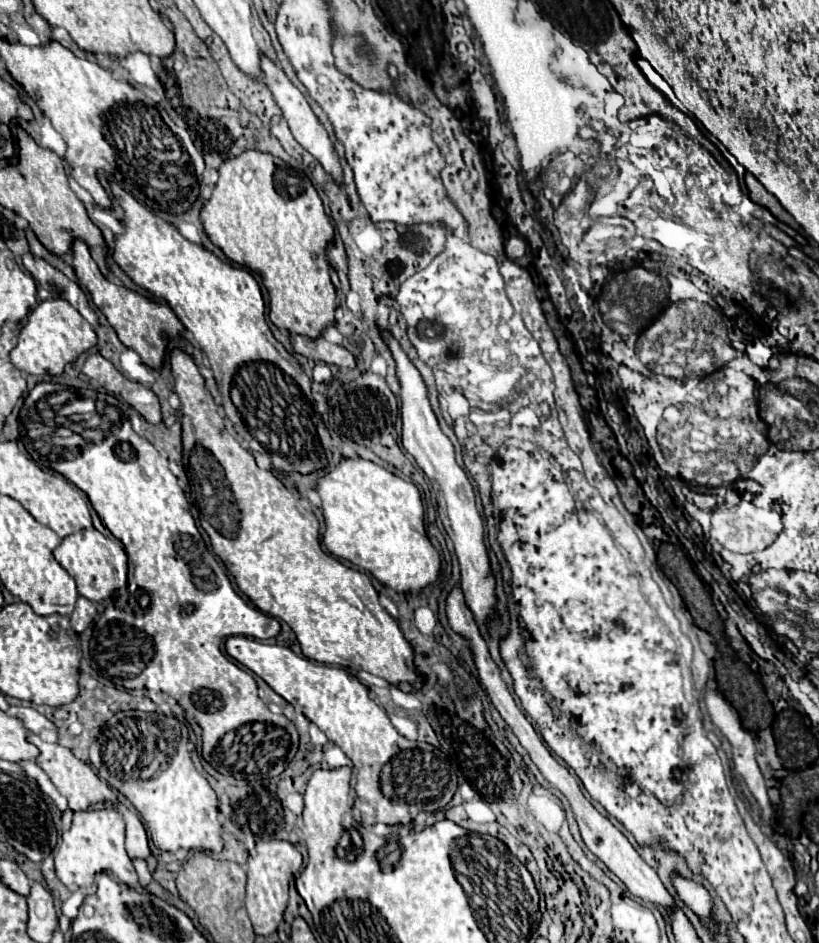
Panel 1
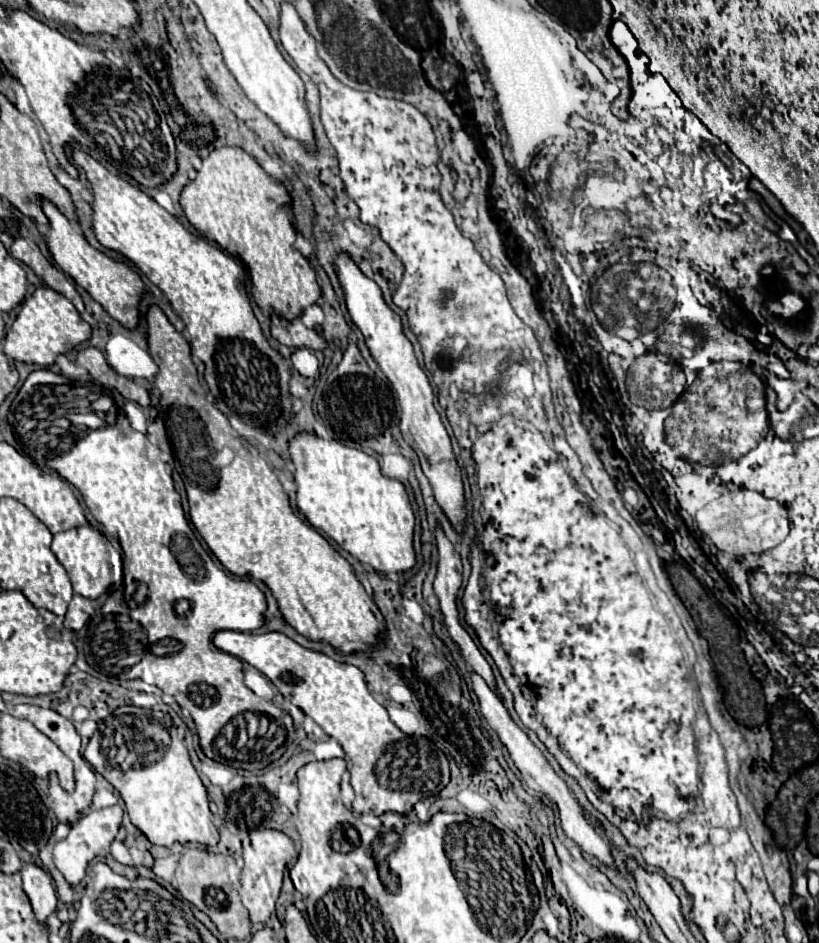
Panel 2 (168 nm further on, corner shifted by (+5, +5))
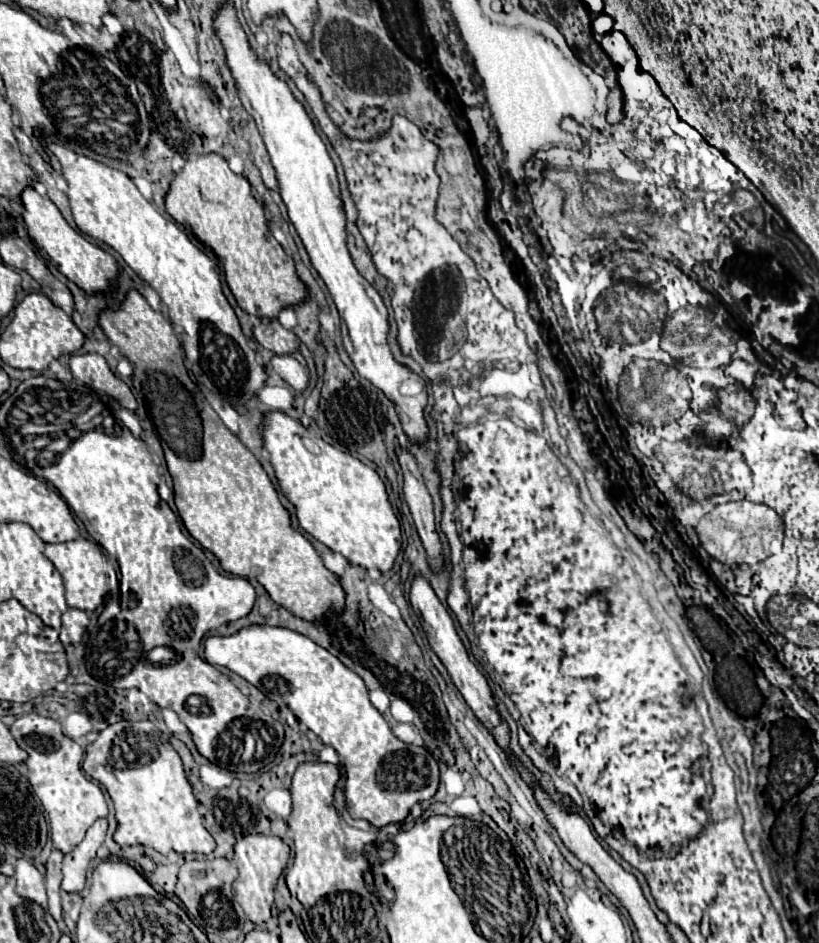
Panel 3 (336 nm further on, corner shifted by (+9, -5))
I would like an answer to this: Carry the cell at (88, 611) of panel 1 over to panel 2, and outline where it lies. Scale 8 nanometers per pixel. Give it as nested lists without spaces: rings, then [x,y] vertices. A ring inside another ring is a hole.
[[[79,594],[73,596],[73,600],[69,602],[69,610],[65,614],[65,628],[69,630],[81,630],[85,626],[85,622],[89,620],[89,616],[93,614],[93,606],[89,598],[83,598]]]

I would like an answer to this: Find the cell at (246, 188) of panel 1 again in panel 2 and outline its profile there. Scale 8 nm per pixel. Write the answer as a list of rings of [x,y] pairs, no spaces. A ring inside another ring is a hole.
[[[223,146],[223,148],[213,150],[213,152],[203,160],[203,166],[201,166],[201,170],[197,172],[197,178],[191,180],[191,182],[187,182],[187,186],[181,190],[181,200],[179,200],[179,204],[181,204],[187,220],[189,220],[205,238],[215,240],[225,252],[229,252],[229,254],[233,254],[233,256],[239,256],[239,258],[245,262],[247,272],[249,272],[249,276],[251,276],[251,294],[253,294],[253,300],[257,302],[257,306],[259,306],[263,312],[269,310],[271,314],[277,314],[277,316],[283,316],[283,318],[297,318],[297,316],[303,312],[303,308],[307,308],[307,306],[311,306],[311,304],[317,302],[317,298],[321,296],[321,288],[319,288],[319,284],[317,284],[317,276],[315,276],[313,268],[309,266],[309,262],[305,260],[305,256],[295,248],[295,228],[293,228],[293,224],[291,224],[293,220],[291,220],[291,214],[289,214],[289,192],[287,192],[283,186],[277,186],[277,184],[271,180],[271,176],[257,164],[257,160],[255,160],[253,156],[249,156],[247,152],[243,152],[241,148],[235,148],[235,146]]]

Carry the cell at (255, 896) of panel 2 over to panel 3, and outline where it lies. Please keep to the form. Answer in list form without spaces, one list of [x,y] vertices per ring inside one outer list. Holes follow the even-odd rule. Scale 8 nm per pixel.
[[[251,834],[241,838],[235,844],[235,864],[239,870],[239,876],[233,882],[235,900],[241,904],[245,916],[253,924],[263,924],[271,918],[271,904],[277,888],[277,880],[287,866],[289,860],[289,846],[277,838],[277,836],[263,836],[263,834]]]

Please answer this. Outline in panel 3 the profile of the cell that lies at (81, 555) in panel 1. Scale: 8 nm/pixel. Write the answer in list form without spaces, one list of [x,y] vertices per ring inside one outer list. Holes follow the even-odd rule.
[[[80,532],[77,540],[63,542],[63,544],[47,544],[43,554],[59,570],[65,584],[65,600],[71,608],[95,610],[97,606],[104,605],[119,595],[119,580],[115,568],[101,554],[99,544],[82,537]]]

